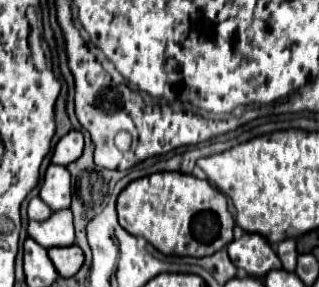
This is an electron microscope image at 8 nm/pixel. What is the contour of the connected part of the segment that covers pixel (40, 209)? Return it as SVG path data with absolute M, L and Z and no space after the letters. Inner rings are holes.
M38 196L30 200L30 204L28 204L28 218L30 220L38 220L40 222L40 220L46 220L50 214L52 214L52 210Z

